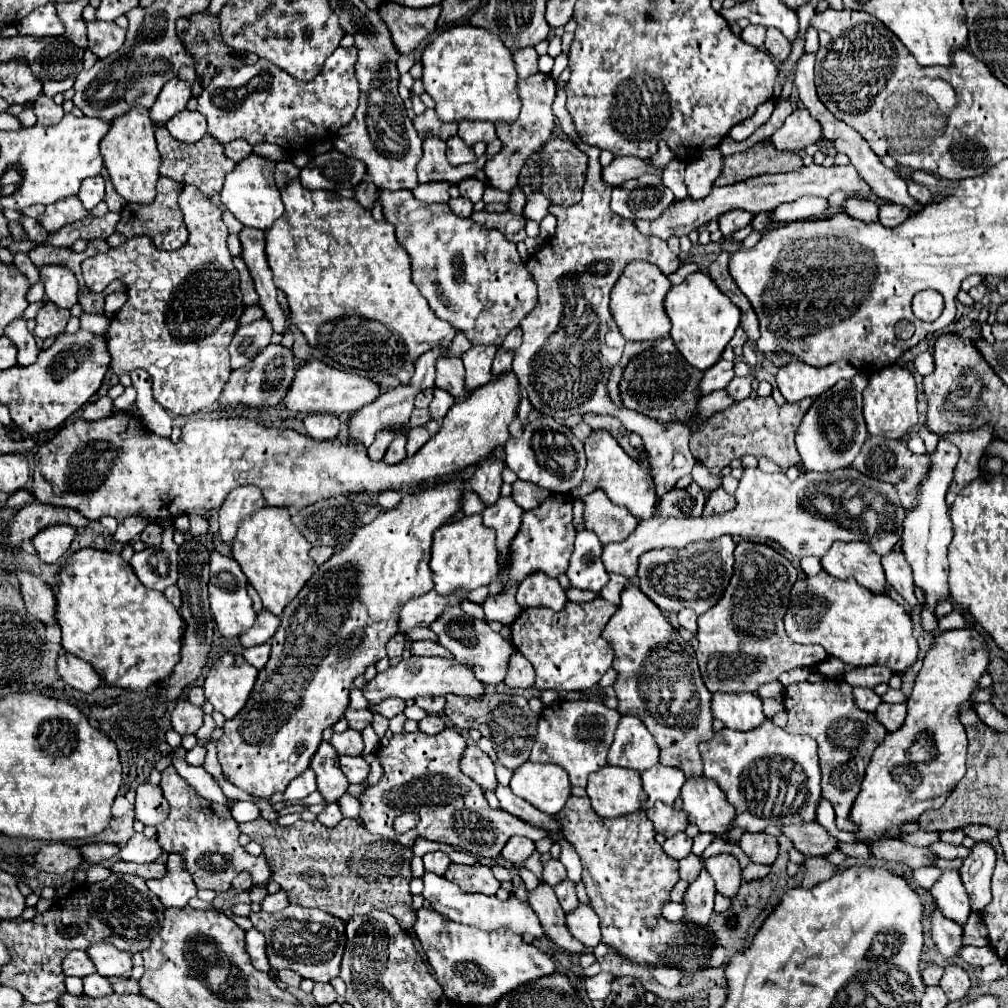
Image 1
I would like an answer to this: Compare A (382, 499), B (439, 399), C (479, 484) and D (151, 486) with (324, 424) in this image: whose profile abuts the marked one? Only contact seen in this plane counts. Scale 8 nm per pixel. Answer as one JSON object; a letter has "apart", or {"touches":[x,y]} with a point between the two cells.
{"A":"apart","B":"apart","C":"apart","D":{"touches":[319,439]}}

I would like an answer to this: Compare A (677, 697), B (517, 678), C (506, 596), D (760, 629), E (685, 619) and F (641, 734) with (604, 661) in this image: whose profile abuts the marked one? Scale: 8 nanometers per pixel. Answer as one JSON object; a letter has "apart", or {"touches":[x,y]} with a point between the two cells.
{"A":{"touches":[607,640]},"B":{"touches":[529,662]},"C":{"touches":[518,616]},"D":"apart","E":"apart","F":"apart"}

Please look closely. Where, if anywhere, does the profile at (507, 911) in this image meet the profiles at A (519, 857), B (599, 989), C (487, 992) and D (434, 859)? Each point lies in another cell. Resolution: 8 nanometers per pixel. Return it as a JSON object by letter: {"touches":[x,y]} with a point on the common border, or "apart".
{"A":"apart","B":"apart","C":{"touches":[475,926]},"D":{"touches":[434,872]}}

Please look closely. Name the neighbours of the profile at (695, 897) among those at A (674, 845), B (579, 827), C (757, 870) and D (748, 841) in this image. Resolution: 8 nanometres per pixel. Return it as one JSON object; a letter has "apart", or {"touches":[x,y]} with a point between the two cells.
{"A":"apart","B":{"touches":[694,922]},"C":"apart","D":"apart"}

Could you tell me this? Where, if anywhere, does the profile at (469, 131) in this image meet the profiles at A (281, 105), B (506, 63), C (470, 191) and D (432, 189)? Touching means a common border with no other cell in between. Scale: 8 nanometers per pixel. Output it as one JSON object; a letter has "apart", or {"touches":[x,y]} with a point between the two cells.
{"A":"apart","B":{"touches":[477,120]},"C":"apart","D":"apart"}

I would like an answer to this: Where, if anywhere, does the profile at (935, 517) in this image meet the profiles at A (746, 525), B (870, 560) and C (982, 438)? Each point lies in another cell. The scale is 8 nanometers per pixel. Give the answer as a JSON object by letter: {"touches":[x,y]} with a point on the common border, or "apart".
{"A":{"touches":[902,524]},"B":"apart","C":{"touches":[954,468]}}

